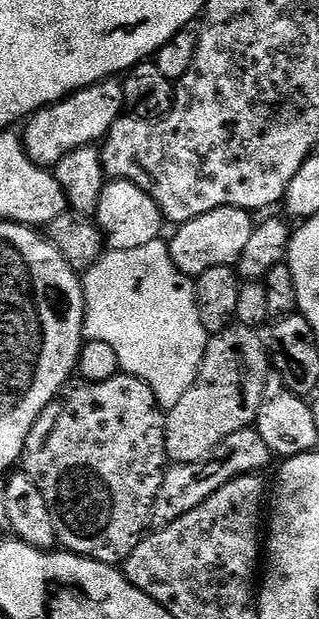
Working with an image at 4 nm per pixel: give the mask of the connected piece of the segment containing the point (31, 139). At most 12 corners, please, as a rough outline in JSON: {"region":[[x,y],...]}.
{"region":[[117,79],[44,105],[23,144],[55,167],[104,142],[125,109]]}

